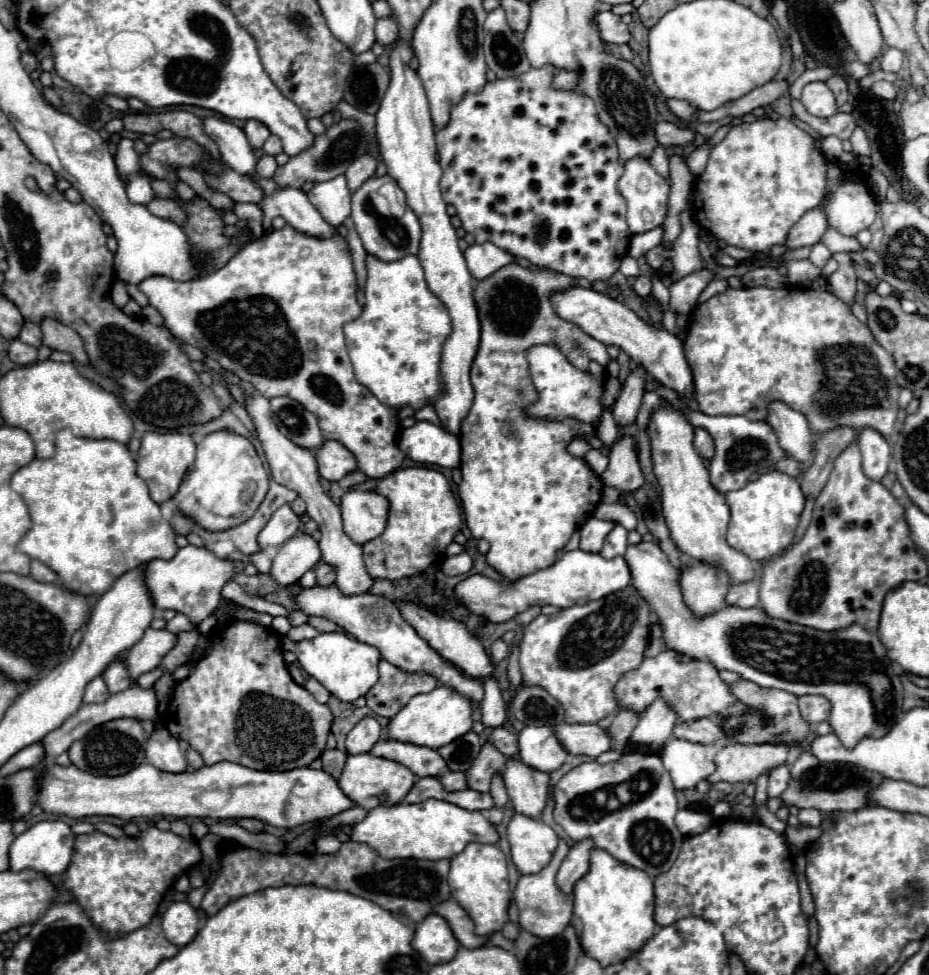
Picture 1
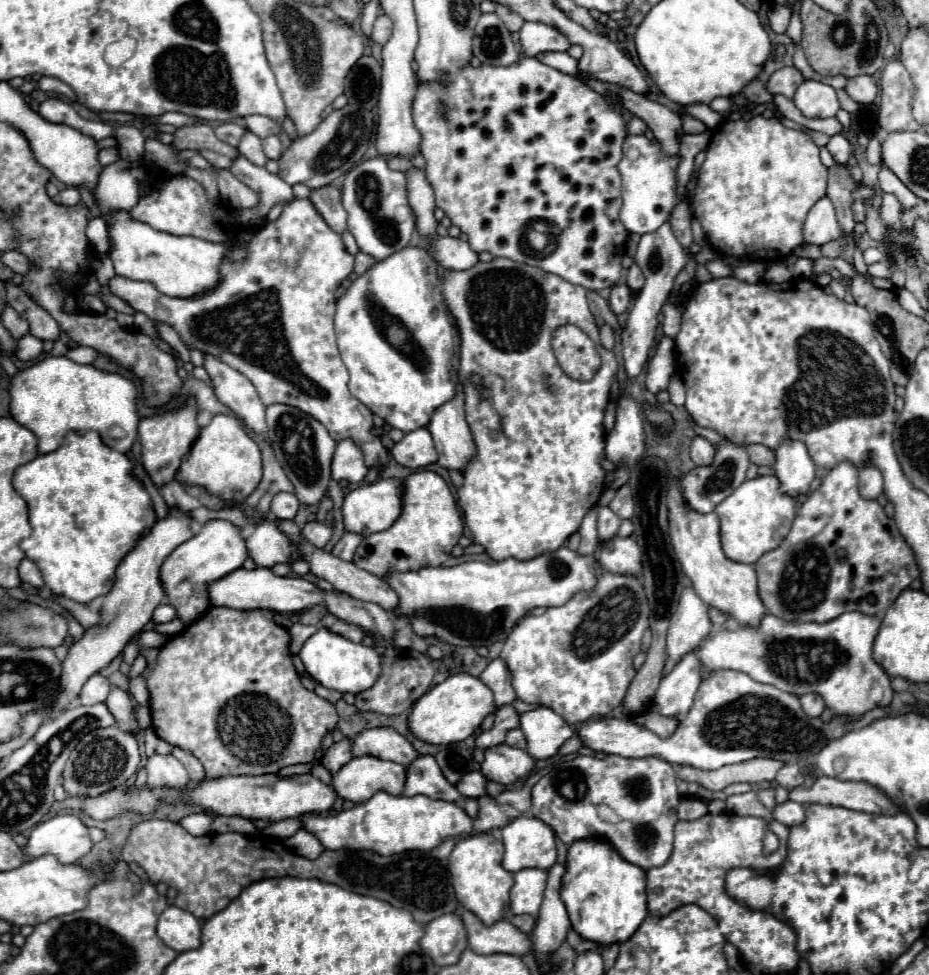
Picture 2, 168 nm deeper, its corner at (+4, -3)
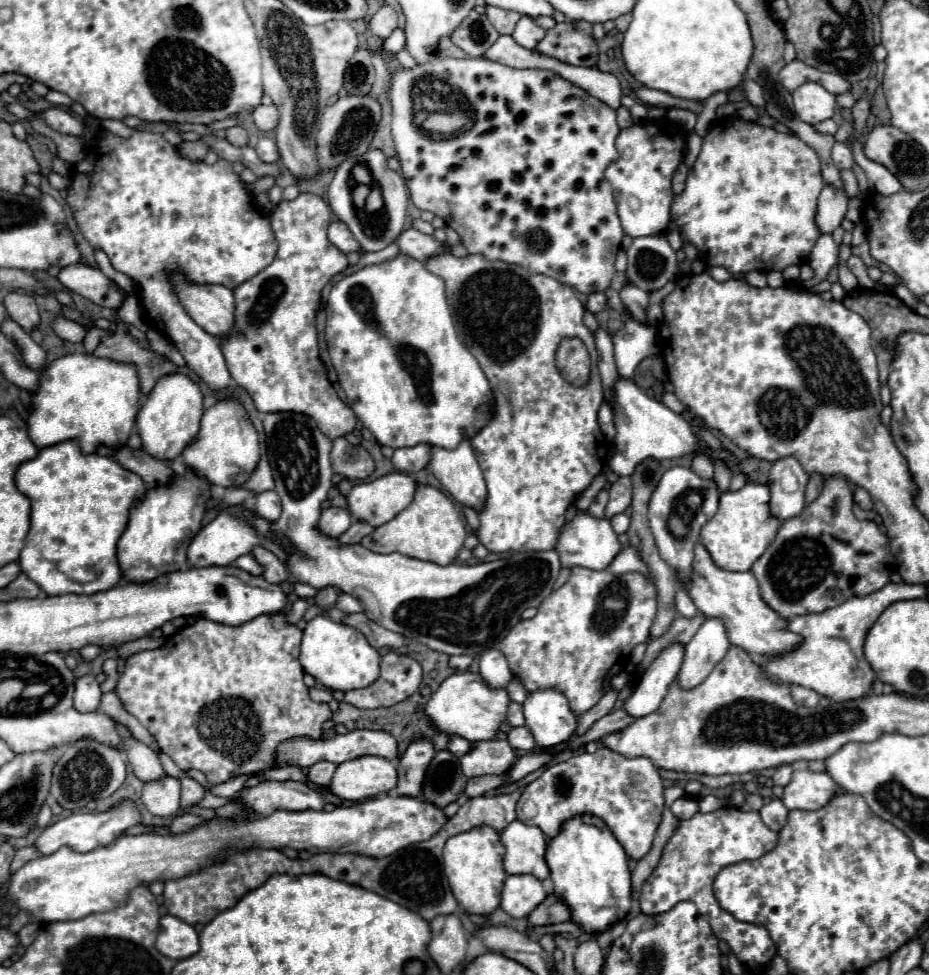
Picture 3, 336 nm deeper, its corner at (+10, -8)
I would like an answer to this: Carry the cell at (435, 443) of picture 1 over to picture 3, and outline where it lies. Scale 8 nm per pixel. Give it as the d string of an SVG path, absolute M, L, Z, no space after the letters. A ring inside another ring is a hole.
M418 443L414 447L400 447L392 455L392 465L404 473L416 473L430 461L430 445Z

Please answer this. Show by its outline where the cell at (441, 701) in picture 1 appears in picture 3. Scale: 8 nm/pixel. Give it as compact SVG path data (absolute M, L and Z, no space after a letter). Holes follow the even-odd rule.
M458 671L450 675L448 679L444 679L438 691L432 693L432 697L426 703L424 713L438 731L446 735L460 735L476 743L476 741L494 739L500 725L504 723L508 703L510 699L506 695L506 689L488 689L488 685L484 685L478 673Z

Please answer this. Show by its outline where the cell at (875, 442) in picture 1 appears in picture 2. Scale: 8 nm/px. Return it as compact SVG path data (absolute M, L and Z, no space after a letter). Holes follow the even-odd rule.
M860 466L860 496L866 500L876 500L882 494L882 474L872 466Z

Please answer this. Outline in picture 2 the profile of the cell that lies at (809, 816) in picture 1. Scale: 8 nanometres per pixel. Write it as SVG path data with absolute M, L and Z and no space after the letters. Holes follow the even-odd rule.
M786 800L782 804L776 804L776 808L772 810L774 820L786 824L786 826L798 826L804 822L804 806L792 800Z

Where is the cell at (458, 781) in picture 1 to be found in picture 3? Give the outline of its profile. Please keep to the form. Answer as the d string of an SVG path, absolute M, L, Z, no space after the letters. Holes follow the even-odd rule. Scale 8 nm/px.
M500 775L500 777L474 777L474 779L468 779L468 785L464 789L464 795L468 799L480 797L480 795L484 795L484 793L494 791L496 787L500 787L504 783L504 779L506 779L504 775Z

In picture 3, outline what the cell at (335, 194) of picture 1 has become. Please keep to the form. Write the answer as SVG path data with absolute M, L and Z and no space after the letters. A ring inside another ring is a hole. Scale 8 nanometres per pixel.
M342 221L330 223L330 227L328 227L328 239L332 241L332 245L336 245L344 253L362 251L360 245L356 245L356 239L352 237L352 233L348 231L348 227Z

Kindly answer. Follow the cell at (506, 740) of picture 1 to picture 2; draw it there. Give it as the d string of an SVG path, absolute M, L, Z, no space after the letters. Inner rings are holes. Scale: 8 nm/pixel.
M514 728L506 734L506 744L508 746L514 746L514 748L526 748L526 738L522 736L522 730L520 728Z

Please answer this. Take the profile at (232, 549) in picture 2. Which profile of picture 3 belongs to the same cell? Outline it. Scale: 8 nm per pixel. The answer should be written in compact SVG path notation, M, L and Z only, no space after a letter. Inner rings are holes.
M236 505L236 507L230 507L222 513L218 513L206 527L202 527L198 531L198 535L190 541L188 545L188 551L186 551L186 557L188 557L188 563L190 567L228 567L232 565L238 557L250 553L252 545L262 545L266 549L270 549L283 563L287 563L287 554L282 551L278 545L274 545L272 541L264 539L264 537L258 537L256 531L244 521L238 517L238 511L244 509L242 505Z

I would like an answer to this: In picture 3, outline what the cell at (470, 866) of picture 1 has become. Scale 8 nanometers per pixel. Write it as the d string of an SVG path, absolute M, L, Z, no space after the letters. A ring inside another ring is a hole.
M486 825L454 835L446 841L442 854L443 873L450 883L450 889L458 905L466 913L492 915L500 907L500 893L506 879L502 857L504 857L504 847L500 843L500 835Z

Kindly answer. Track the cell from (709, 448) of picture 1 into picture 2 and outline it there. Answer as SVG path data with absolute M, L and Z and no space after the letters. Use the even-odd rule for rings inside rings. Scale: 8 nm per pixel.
M696 436L692 440L690 458L696 466L710 466L712 460L714 460L714 452L716 452L716 448L708 440L704 440L702 436Z

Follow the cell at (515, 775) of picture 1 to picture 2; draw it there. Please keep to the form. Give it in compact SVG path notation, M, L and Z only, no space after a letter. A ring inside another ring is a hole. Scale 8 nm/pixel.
M498 744L484 750L482 774L498 784L512 784L514 780L528 776L534 768L534 758L520 748L510 748L508 744Z

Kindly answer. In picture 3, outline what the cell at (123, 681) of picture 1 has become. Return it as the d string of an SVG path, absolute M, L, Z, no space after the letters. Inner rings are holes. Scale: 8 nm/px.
M116 723L116 733L120 735L122 751L126 753L126 759L130 761L132 771L140 781L152 781L156 777L166 775L158 757L156 757L156 753L148 745L140 743L126 725Z

